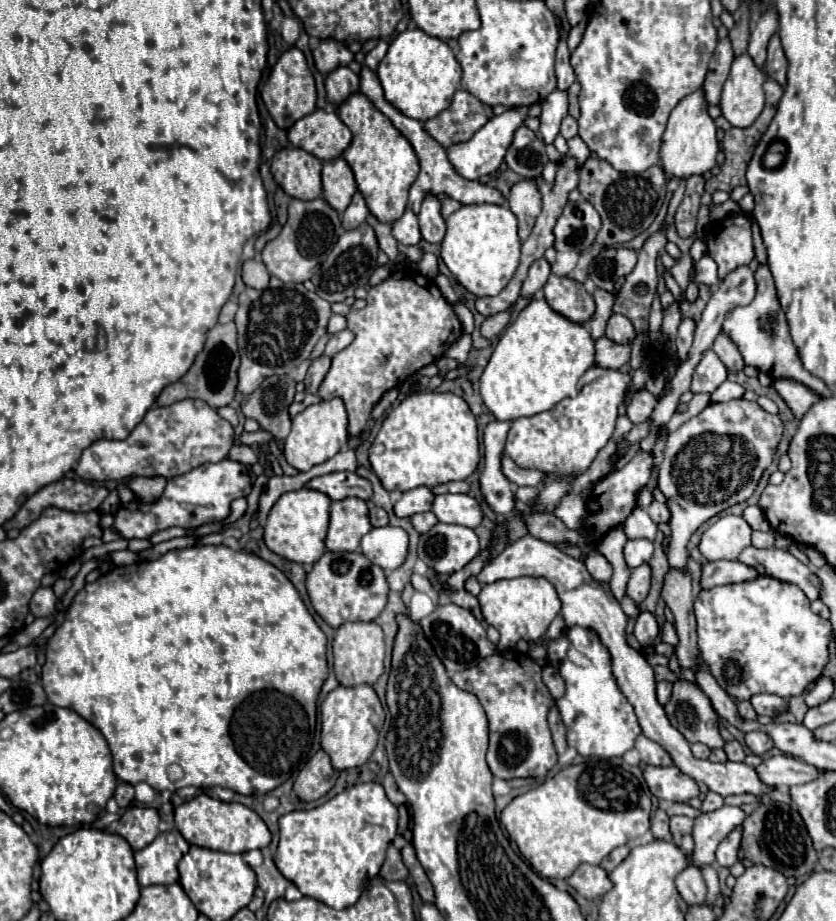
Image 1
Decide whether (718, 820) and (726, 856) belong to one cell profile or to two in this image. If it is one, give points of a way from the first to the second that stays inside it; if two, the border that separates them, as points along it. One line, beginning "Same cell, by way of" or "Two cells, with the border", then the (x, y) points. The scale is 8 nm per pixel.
Two cells, with the border (716, 865), (715, 853), (721, 841), (724, 841), (735, 827), (742, 825)

